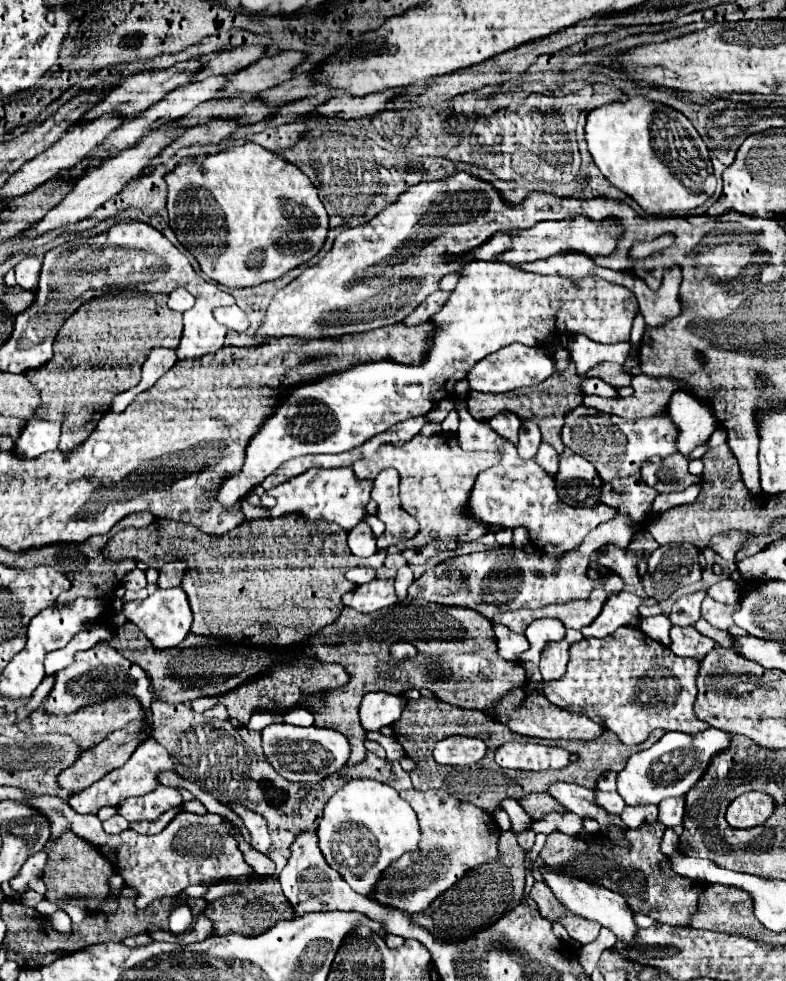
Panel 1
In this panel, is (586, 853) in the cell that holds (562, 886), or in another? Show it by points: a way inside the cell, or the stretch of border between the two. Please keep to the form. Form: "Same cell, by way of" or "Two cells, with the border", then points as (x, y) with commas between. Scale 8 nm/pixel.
Two cells, with the border (542, 862), (546, 865), (546, 868), (560, 871), (562, 874), (575, 879), (599, 884), (601, 887), (606, 887), (622, 895), (636, 916)

